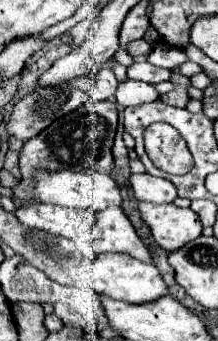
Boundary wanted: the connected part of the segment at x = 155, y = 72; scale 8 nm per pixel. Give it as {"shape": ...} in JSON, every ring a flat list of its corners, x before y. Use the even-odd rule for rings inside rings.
{"shape":[[133,63,129,67,129,77,133,79,143,79,147,83,159,83,159,81,167,81,167,69,159,69,151,63]]}

